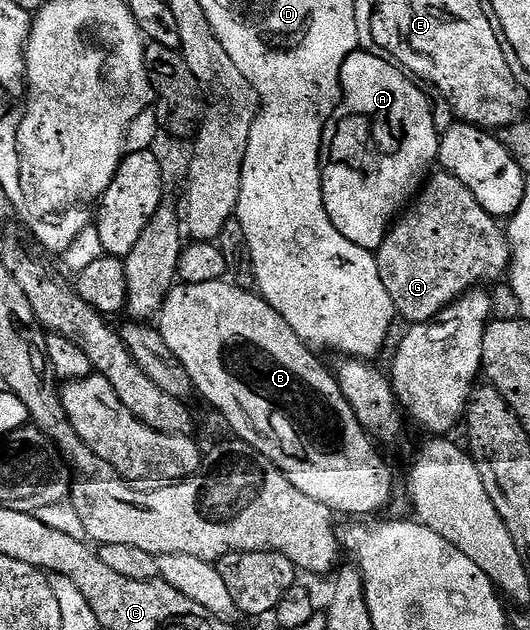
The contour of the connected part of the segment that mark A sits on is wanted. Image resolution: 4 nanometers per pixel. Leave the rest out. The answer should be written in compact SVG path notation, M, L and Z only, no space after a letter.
M356 50L352 56L345 58L345 62L341 66L341 78L339 79L341 103L336 107L335 113L331 116L330 120L327 121L327 129L323 132L323 145L319 155L319 168L323 172L323 211L329 214L332 228L336 228L346 240L353 242L353 246L361 246L370 252L375 252L383 245L383 240L388 232L390 232L391 225L395 223L400 213L414 201L417 193L422 189L425 181L428 179L429 173L436 167L439 159L441 128L431 124L434 122L435 116L427 109L426 98L418 96L414 92L414 83L416 84L416 81L409 78L408 73L392 63L390 59L384 58L375 52Z

